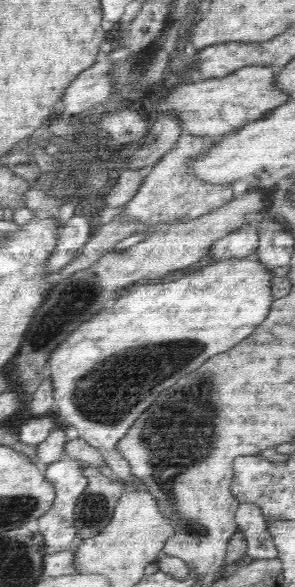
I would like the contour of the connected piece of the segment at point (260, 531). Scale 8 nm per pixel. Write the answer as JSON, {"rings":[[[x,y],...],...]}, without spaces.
{"rings":[[[241,503],[235,513],[238,530],[246,536],[248,548],[246,555],[254,560],[278,558],[272,536],[268,534],[266,518],[260,506],[254,503]]]}

